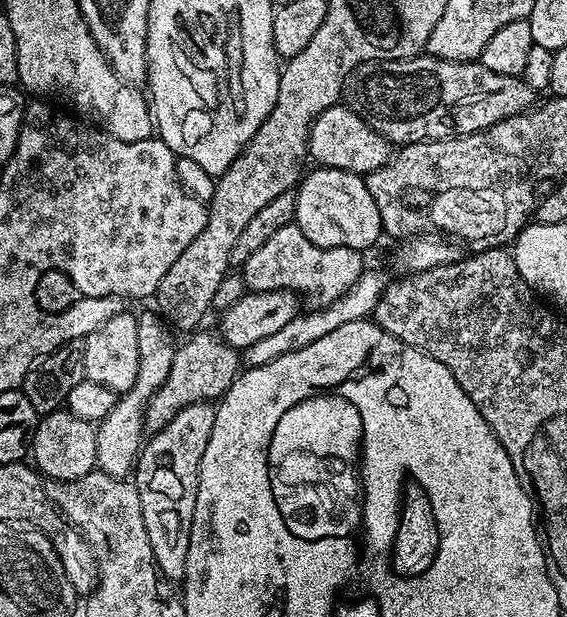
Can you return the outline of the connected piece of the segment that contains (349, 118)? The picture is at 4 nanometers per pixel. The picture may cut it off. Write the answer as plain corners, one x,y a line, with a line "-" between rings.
337,105
326,109
312,123
308,138
308,153
322,167
346,169
355,175
366,176
371,171
386,165
394,154
393,144
382,137
358,113
354,113
347,105

